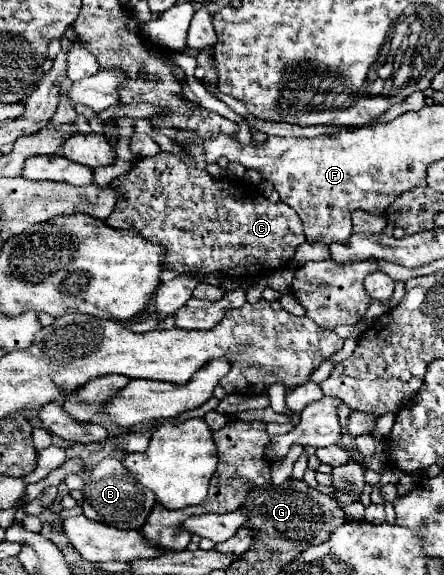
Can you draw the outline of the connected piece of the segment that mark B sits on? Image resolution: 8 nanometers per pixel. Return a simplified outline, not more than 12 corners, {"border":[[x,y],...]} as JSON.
{"border":[[122,460],[86,474],[88,520],[140,530],[158,502]]}

